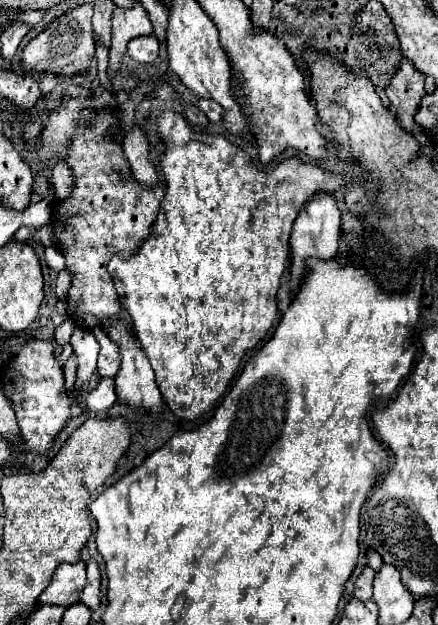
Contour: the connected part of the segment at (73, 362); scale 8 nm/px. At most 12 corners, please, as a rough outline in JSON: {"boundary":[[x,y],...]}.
{"boundary":[[76,355],[64,365],[64,381],[68,393],[74,389],[78,359]]}

